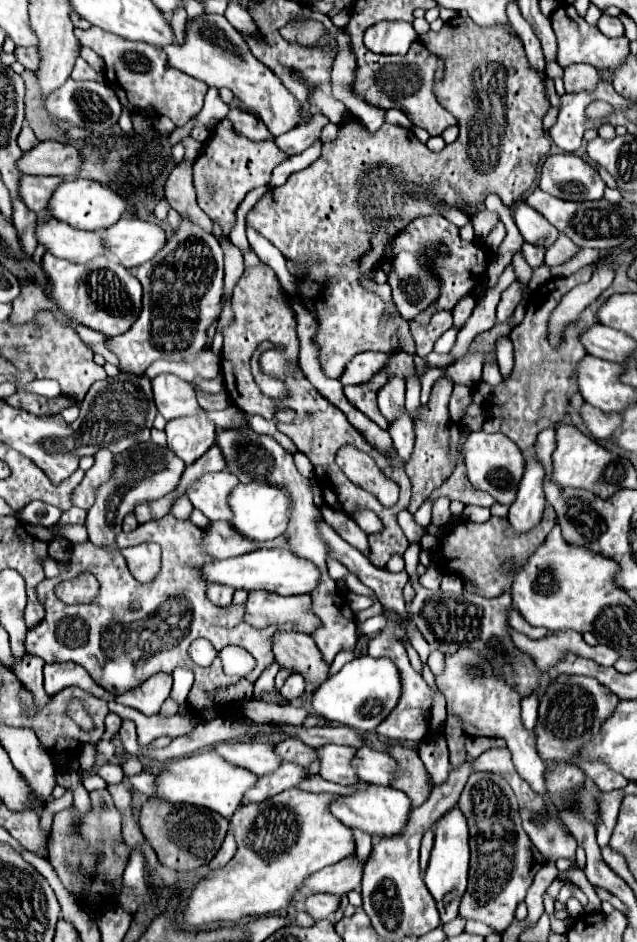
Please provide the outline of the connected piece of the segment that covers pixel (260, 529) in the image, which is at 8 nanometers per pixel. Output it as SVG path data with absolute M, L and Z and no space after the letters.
M252 482L252 484L238 484L230 498L228 504L234 512L232 518L232 526L248 536L250 540L258 540L258 542L266 542L272 540L280 534L286 532L286 526L290 522L290 508L292 508L292 498L290 492L284 486L272 486L272 484L260 484L260 482Z

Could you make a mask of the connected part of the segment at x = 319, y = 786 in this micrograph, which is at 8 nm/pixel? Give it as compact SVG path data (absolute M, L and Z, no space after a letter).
M319 774L313 775L312 778L304 780L298 786L301 790L320 793L330 792L338 795L350 795L355 792L354 786L342 786L324 780Z

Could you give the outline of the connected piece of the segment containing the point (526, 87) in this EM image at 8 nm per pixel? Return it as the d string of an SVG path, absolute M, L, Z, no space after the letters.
M456 16L446 22L440 32L420 36L420 42L444 60L446 74L442 82L434 84L434 94L458 120L460 136L456 142L446 144L444 150L436 154L422 146L412 130L380 126L376 132L368 132L358 118L350 116L338 124L336 140L322 144L322 154L316 162L294 172L286 184L270 188L246 216L246 226L270 240L286 258L308 268L302 278L300 296L304 306L318 318L316 342L320 346L322 368L330 378L342 376L346 364L356 354L374 350L376 296L360 288L358 278L362 274L370 276L382 262L388 236L400 234L408 222L418 216L436 214L432 202L438 200L470 216L485 209L483 202L488 194L498 194L506 206L512 206L512 202L520 200L530 188L536 178L536 164L550 150L550 138L546 138L542 130L542 118L548 112L544 78L528 66L522 42L510 36L506 28L478 28L470 18Z

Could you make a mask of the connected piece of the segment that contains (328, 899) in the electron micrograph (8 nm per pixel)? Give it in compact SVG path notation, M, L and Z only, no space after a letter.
M312 894L312 896L306 898L304 908L314 920L328 918L340 908L340 896L334 896L334 894Z

